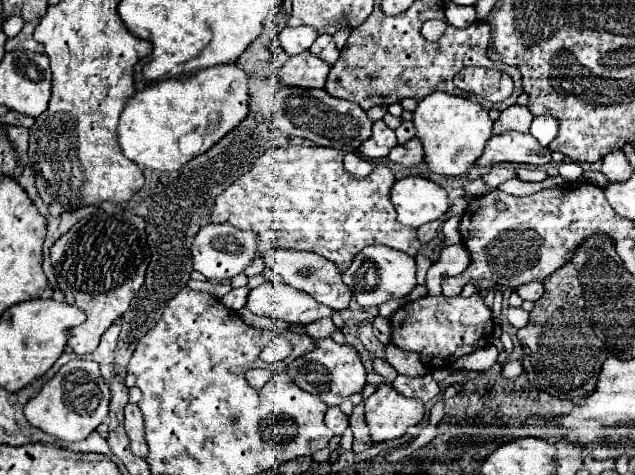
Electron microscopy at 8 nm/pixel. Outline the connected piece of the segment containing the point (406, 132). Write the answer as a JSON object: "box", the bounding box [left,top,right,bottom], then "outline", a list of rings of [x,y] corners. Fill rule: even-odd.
{"box":[395,119,415,143],"outline":[[[401,119],[401,125],[395,129],[395,135],[397,135],[397,141],[399,141],[399,143],[409,141],[411,137],[415,137],[413,123],[411,123],[411,121],[407,121],[407,119]]]}

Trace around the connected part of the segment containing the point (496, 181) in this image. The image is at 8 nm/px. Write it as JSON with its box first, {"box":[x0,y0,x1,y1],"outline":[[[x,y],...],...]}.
{"box":[481,165,517,189],"outline":[[[497,165],[497,167],[491,167],[485,175],[481,175],[481,181],[483,181],[489,189],[495,189],[495,187],[499,187],[503,181],[515,179],[515,177],[517,177],[515,169],[507,169],[507,167],[503,167],[503,165]]]}

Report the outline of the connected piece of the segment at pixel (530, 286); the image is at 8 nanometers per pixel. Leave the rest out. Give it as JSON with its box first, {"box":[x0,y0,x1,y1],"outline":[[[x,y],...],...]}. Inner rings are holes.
{"box":[517,281,543,301],"outline":[[[533,281],[533,283],[527,283],[527,285],[521,285],[517,289],[519,297],[521,299],[529,299],[529,301],[537,301],[541,295],[543,295],[543,283],[539,281]]]}

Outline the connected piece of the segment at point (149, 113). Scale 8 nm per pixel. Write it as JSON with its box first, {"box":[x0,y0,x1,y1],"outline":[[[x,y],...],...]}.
{"box":[119,65,247,171],"outline":[[[215,65],[201,69],[187,77],[175,77],[171,81],[159,81],[159,85],[147,85],[143,91],[137,91],[119,119],[119,145],[127,159],[135,161],[139,167],[155,171],[177,171],[191,157],[179,153],[177,141],[187,131],[197,131],[203,135],[203,151],[213,147],[227,131],[231,131],[247,115],[247,75],[235,65]]]}

